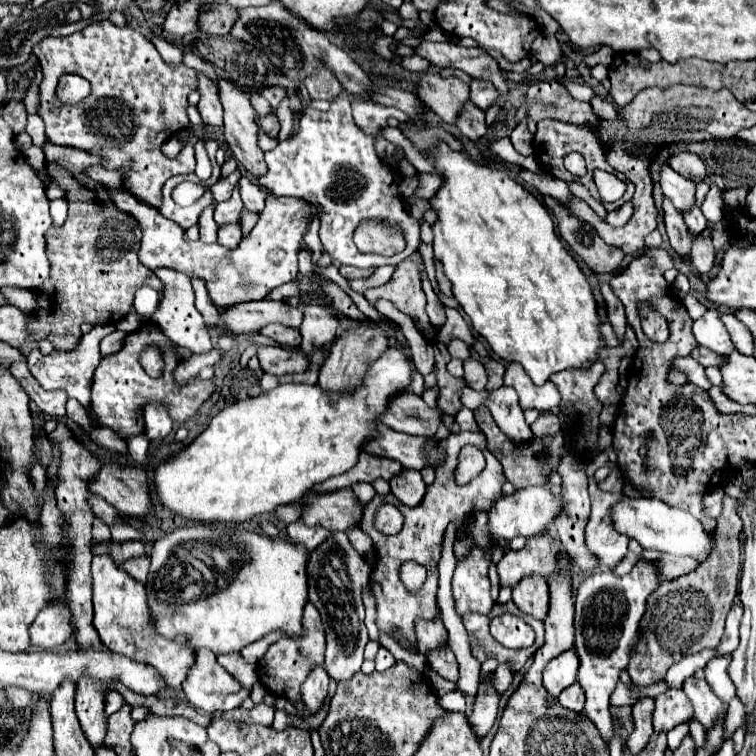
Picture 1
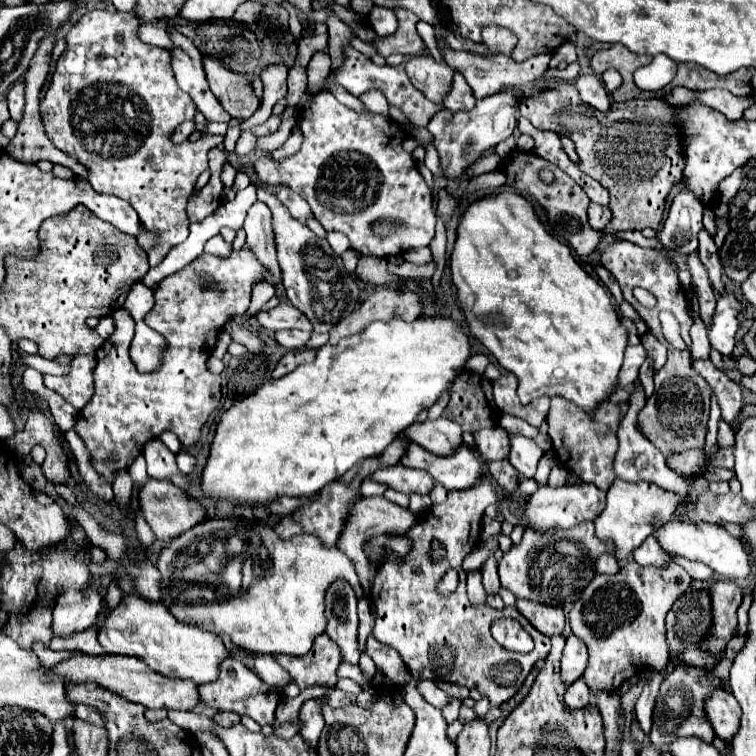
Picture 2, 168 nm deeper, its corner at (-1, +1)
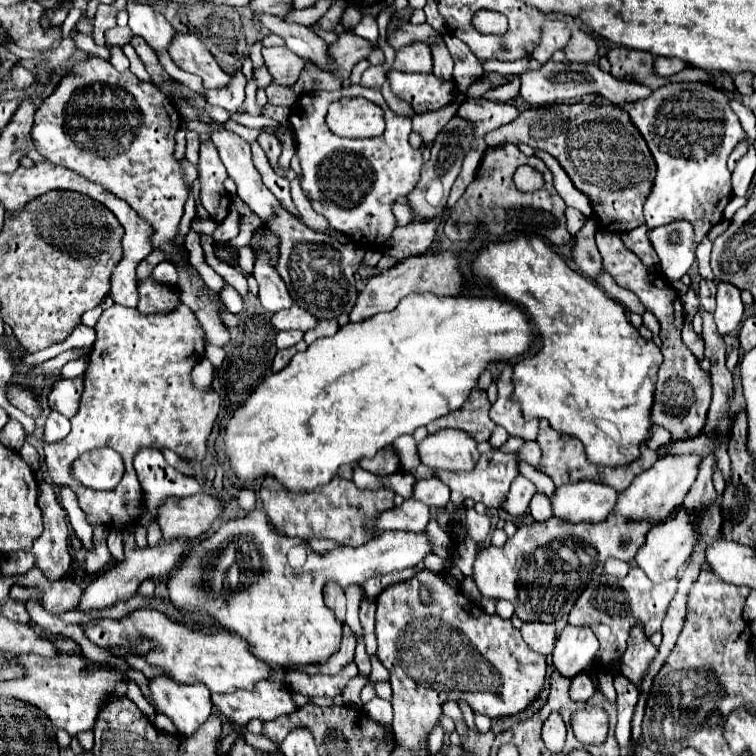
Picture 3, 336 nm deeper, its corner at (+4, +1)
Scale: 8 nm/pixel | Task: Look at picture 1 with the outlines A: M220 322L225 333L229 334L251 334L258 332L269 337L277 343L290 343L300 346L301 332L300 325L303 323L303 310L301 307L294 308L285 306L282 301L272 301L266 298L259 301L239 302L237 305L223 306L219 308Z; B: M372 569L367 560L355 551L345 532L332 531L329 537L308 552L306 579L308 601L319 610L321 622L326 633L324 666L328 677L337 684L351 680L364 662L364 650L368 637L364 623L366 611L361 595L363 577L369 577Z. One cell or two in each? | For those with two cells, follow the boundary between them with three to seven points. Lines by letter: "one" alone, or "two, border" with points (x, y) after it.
A: two, border (297, 328), (281, 322), (271, 322), (265, 324), (258, 332)
B: one

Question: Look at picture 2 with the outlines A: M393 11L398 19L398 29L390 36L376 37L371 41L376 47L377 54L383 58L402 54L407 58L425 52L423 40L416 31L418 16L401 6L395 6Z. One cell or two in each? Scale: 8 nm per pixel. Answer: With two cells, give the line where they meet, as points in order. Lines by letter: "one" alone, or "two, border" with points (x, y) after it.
A: one

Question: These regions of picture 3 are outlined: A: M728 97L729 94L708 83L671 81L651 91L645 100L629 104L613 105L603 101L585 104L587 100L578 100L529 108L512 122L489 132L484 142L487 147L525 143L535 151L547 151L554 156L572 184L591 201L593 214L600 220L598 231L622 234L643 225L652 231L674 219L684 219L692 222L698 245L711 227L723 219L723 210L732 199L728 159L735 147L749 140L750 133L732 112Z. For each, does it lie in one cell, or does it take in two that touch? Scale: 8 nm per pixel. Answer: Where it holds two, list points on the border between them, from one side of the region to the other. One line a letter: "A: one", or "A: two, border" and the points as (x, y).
A: two, border (619, 107), (627, 113), (638, 129), (655, 162), (654, 180), (643, 204), (645, 224)

